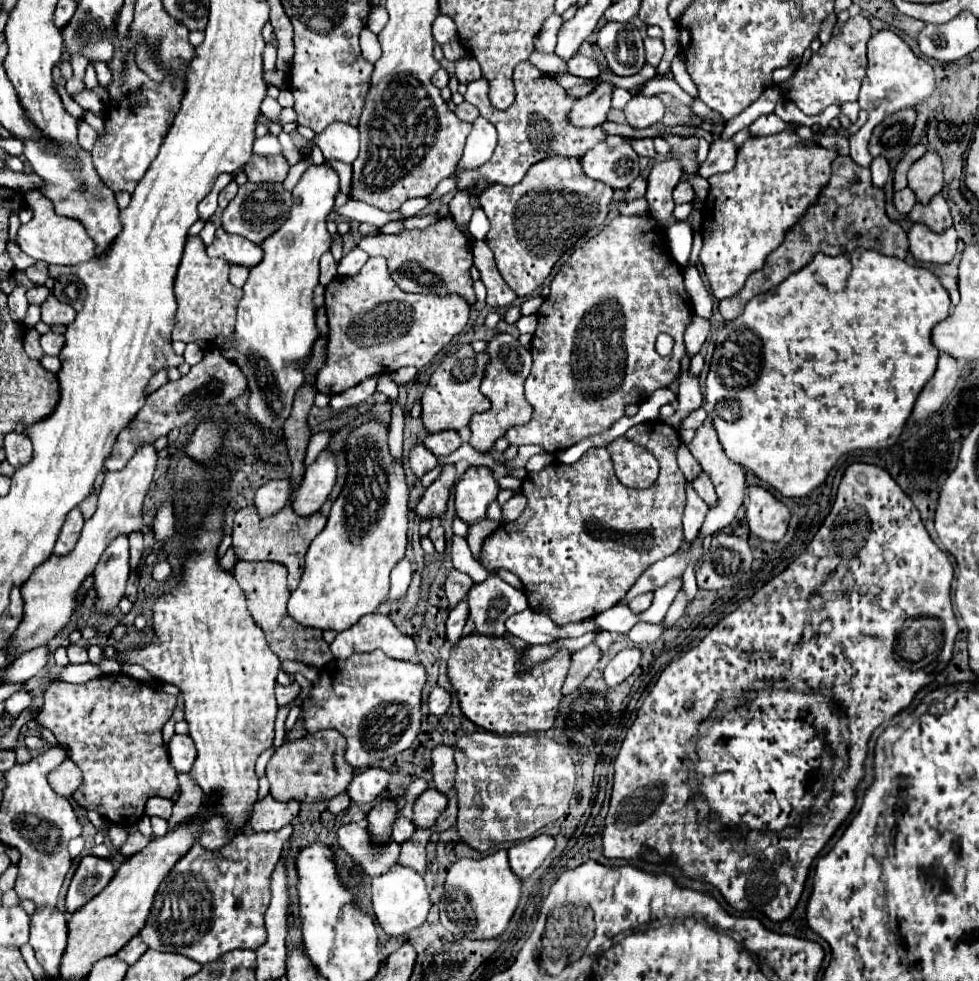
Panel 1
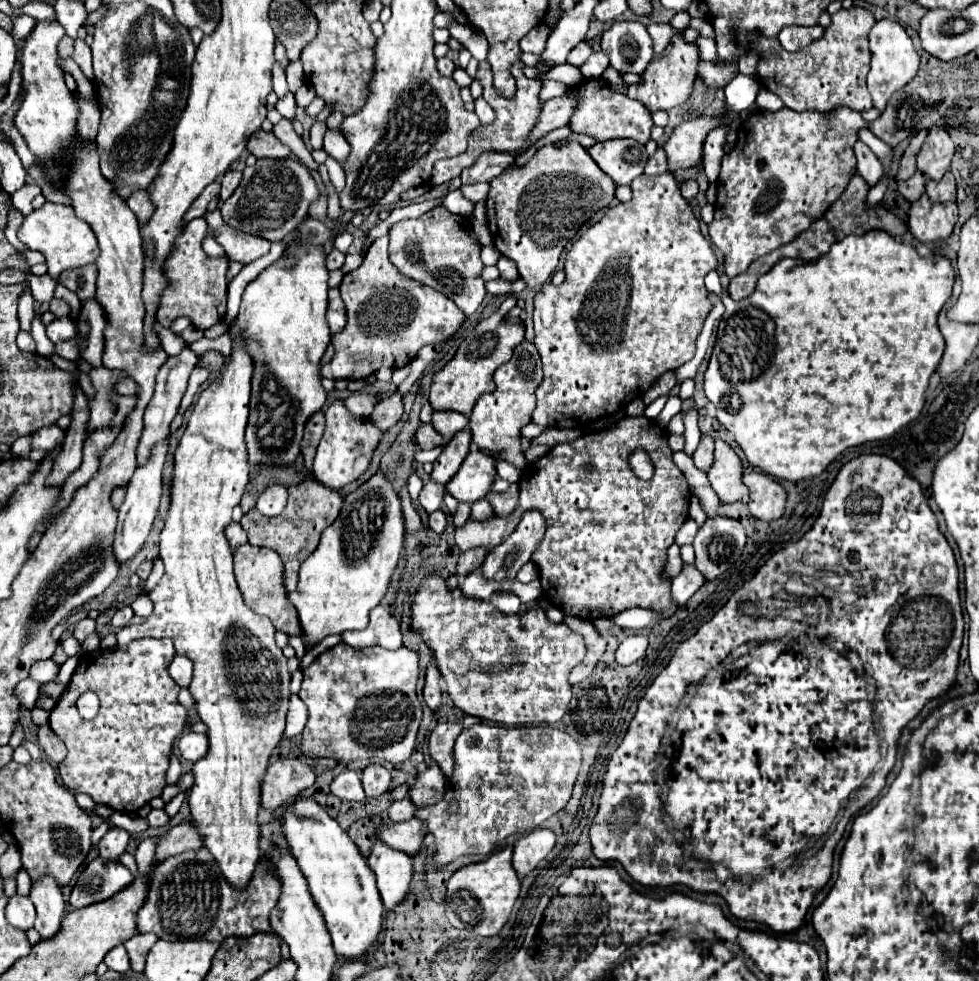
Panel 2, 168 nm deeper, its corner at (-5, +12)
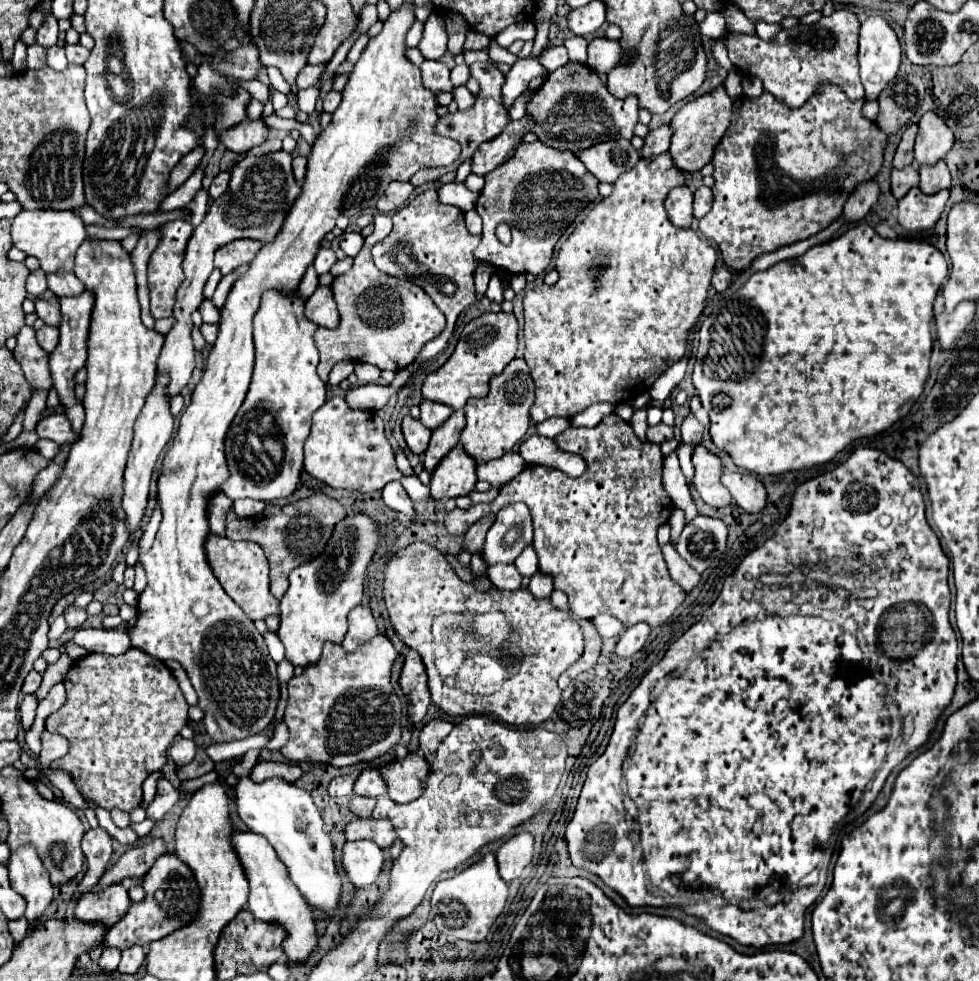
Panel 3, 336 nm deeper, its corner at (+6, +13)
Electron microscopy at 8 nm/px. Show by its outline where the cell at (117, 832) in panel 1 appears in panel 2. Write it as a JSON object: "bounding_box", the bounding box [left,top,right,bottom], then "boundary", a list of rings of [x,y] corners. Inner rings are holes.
{"bounding_box":[98,828,128,860],"boundary":[[[110,828],[104,838],[98,842],[98,848],[100,848],[100,856],[104,860],[118,860],[118,856],[126,850],[126,844],[128,844],[128,830],[124,828]]]}

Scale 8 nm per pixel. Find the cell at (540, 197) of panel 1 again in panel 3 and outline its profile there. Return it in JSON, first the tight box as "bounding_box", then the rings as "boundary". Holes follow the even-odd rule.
{"bounding_box":[475,141,599,275],"boundary":[[[539,141],[521,143],[507,163],[485,175],[485,187],[475,207],[483,219],[483,239],[475,249],[475,259],[511,275],[545,273],[561,233],[597,199],[597,183],[599,181],[587,173],[585,165],[571,151],[555,151],[547,145],[539,145]],[[501,221],[507,221],[513,229],[513,241],[509,245],[499,243],[495,237],[495,229]]]}

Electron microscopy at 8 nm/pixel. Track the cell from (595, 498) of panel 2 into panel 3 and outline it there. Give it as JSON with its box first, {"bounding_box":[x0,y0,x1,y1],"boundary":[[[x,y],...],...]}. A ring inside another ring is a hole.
{"bounding_box":[447,413,687,627],"boundary":[[[615,413],[603,417],[593,429],[569,427],[557,437],[557,445],[585,459],[587,469],[581,477],[573,479],[559,469],[529,465],[499,489],[495,501],[447,513],[447,531],[463,535],[483,515],[497,513],[511,501],[523,501],[533,515],[539,569],[553,575],[555,589],[567,593],[575,617],[593,619],[599,613],[609,613],[625,627],[641,621],[651,627],[663,625],[683,603],[687,591],[669,577],[657,543],[657,527],[673,511],[661,483],[659,445],[641,441],[631,425]]]}

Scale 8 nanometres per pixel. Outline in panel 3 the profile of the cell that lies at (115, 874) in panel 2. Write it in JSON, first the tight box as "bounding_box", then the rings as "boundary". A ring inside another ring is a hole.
{"bounding_box":[75,883,131,927],"boundary":[[[117,883],[97,893],[89,891],[83,897],[79,897],[75,905],[75,917],[85,923],[99,923],[111,927],[115,925],[115,921],[123,917],[123,913],[127,913],[129,907],[131,899],[127,895],[127,889],[121,883]]]}

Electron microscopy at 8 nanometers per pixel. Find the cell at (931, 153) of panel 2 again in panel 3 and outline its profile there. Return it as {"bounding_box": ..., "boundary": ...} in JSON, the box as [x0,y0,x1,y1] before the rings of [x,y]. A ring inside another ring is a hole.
{"bounding_box":[915,111,955,165],"boundary":[[[927,111],[919,121],[919,133],[915,141],[915,165],[935,165],[953,147],[955,135],[945,121],[935,113]]]}

